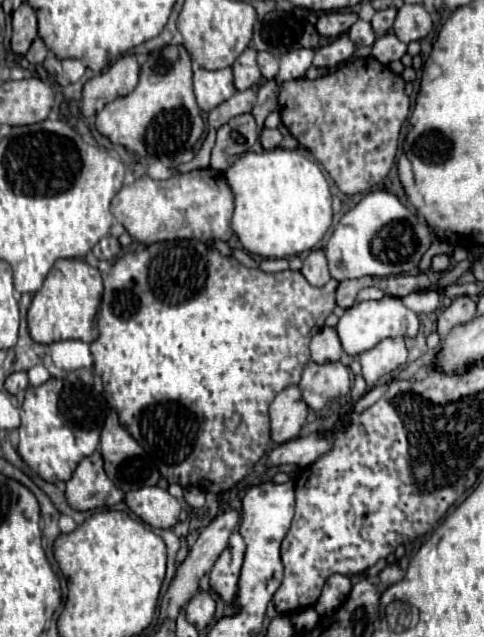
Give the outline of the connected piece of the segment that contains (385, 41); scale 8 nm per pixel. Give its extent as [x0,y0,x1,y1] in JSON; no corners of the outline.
[371,32,407,64]

